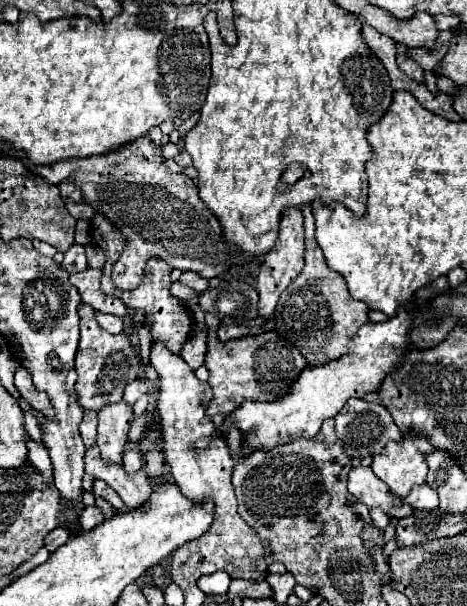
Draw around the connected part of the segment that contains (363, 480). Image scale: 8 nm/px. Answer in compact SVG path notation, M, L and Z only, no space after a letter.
M362 466L354 468L348 474L348 490L368 508L380 508L384 514L388 514L394 508L394 498L388 486L380 482L370 468L362 468Z

